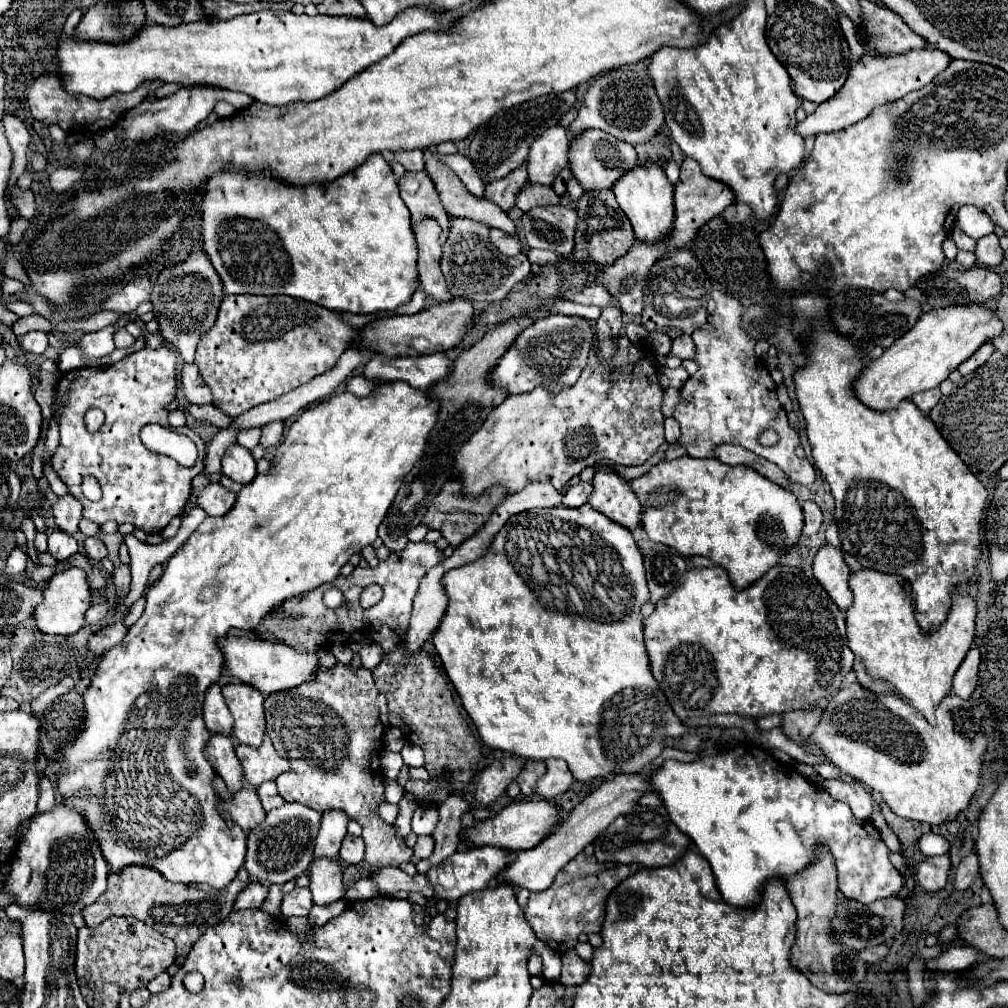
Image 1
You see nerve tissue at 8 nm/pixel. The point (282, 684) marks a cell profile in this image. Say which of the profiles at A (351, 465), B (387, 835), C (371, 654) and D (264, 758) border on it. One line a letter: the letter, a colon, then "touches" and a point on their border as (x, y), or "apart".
A: touches (222, 650)
B: touches (296, 687)
C: apart
D: apart

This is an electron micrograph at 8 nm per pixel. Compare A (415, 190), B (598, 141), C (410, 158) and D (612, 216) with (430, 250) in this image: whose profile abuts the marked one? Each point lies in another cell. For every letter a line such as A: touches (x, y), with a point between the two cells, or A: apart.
A: touches (430, 217)
B: apart
C: apart
D: apart

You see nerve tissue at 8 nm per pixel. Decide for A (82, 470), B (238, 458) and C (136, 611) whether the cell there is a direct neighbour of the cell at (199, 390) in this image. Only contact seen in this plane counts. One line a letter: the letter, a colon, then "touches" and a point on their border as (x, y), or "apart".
A: touches (178, 377)
B: apart
C: apart

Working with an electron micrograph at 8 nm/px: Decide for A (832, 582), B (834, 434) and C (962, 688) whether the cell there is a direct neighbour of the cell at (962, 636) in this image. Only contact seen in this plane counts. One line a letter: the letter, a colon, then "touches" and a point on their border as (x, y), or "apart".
A: touches (850, 591)
B: touches (940, 624)
C: touches (958, 668)

